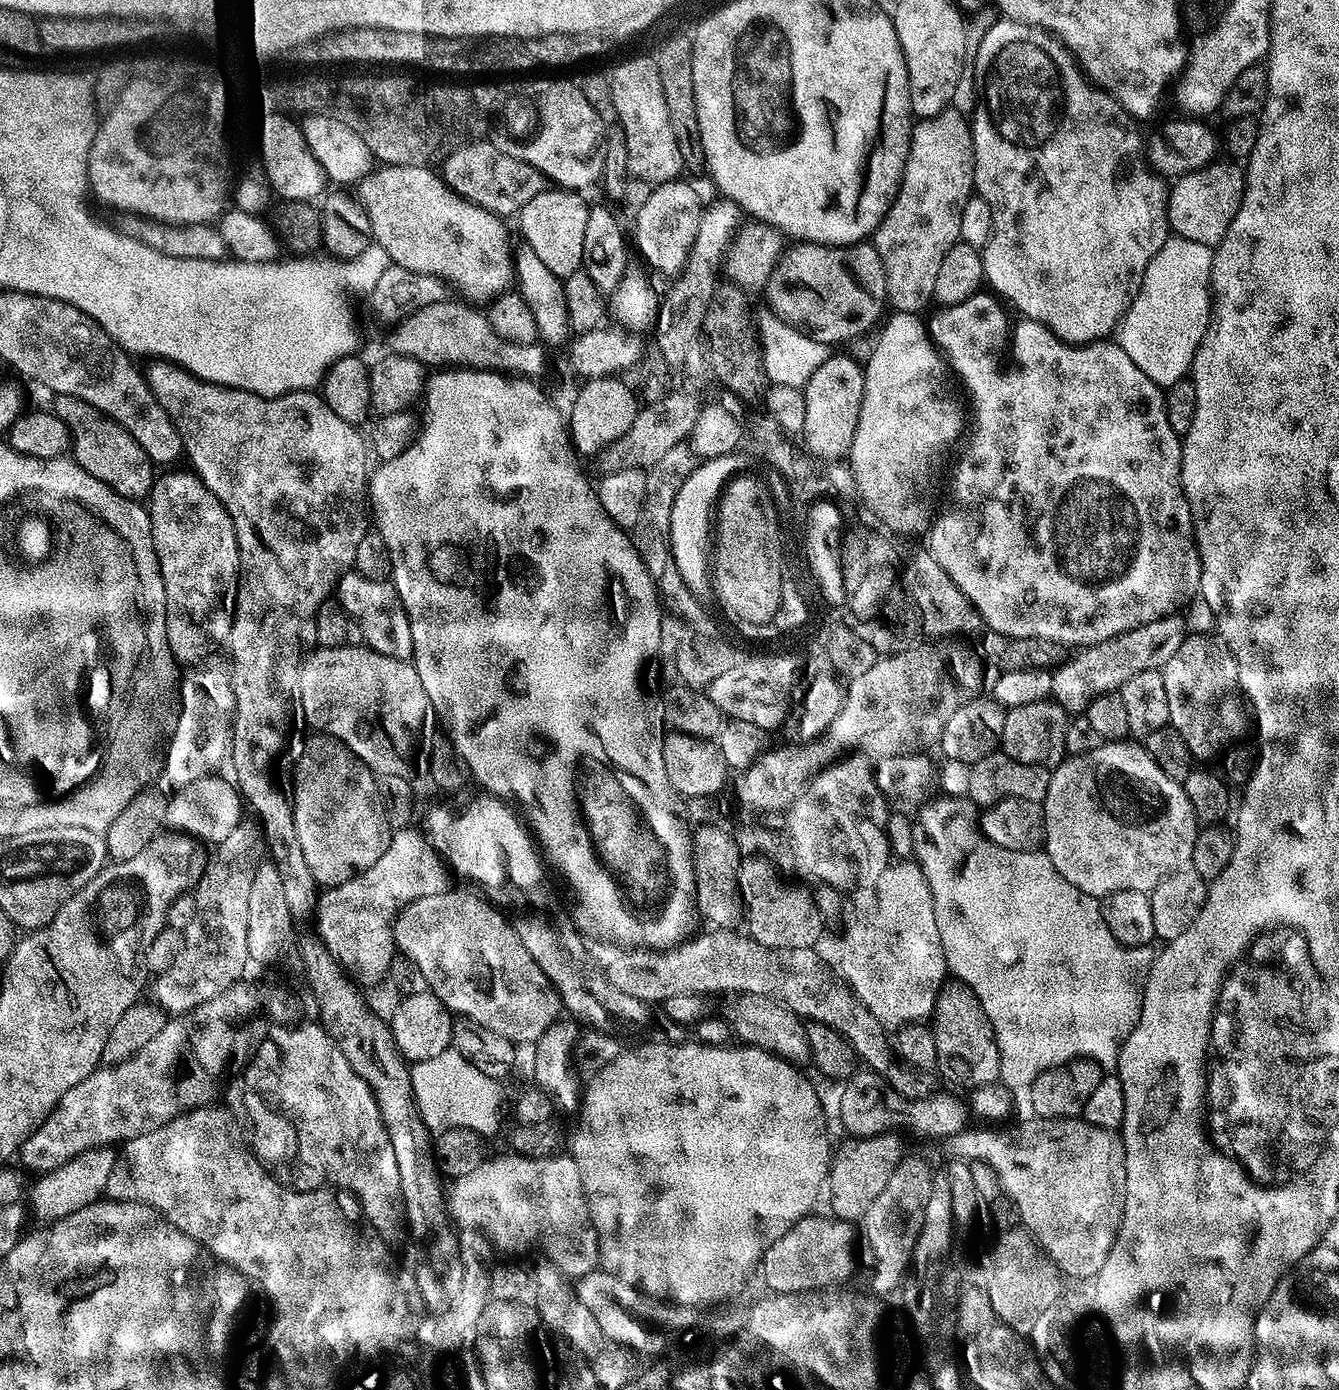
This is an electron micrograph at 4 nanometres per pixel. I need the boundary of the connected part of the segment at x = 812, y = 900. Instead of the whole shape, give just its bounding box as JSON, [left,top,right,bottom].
[738,855,826,948]

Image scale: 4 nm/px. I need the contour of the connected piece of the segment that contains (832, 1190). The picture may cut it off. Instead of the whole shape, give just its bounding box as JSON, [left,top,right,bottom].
[826,1132,902,1222]

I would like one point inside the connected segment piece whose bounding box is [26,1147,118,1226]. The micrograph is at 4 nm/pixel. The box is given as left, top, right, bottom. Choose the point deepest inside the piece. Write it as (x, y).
(80, 1182)

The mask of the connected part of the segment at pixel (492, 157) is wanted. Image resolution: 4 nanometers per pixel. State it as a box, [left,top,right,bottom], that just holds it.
[442,138,549,218]

